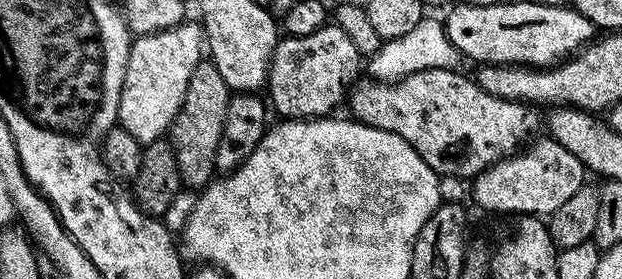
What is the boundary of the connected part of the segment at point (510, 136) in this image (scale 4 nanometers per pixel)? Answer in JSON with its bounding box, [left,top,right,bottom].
[348,68,540,180]

